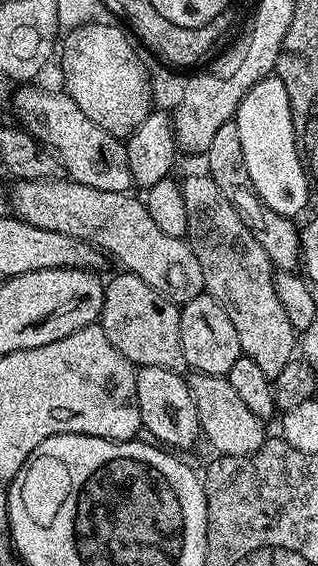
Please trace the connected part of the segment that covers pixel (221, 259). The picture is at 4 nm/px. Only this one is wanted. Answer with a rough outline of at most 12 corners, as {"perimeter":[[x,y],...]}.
{"perimeter":[[206,173],[181,179],[187,243],[243,354],[297,355],[261,241]]}

